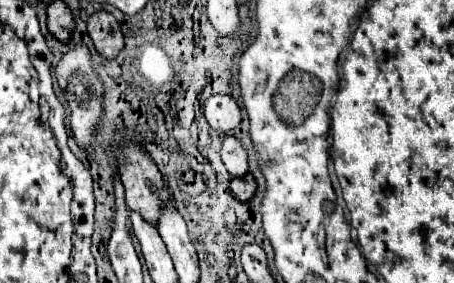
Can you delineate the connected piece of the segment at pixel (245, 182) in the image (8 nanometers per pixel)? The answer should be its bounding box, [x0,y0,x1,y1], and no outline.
[231,174,257,202]

